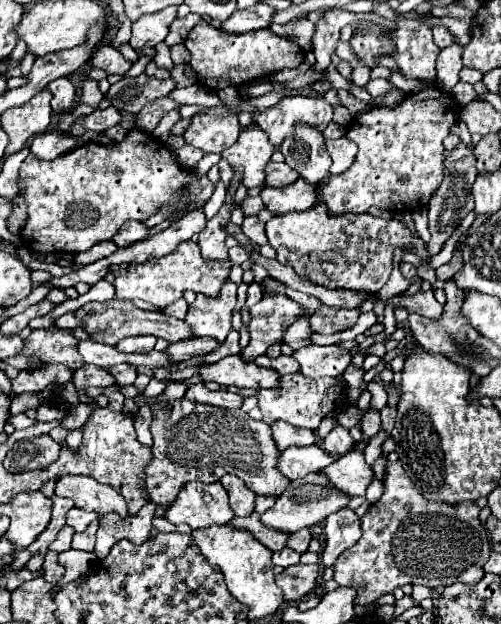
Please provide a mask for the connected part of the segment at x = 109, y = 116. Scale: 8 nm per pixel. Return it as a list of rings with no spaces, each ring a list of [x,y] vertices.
[[[111,106],[111,108],[107,108],[107,110],[97,110],[97,112],[89,114],[89,116],[81,116],[81,118],[77,120],[77,124],[73,124],[73,128],[69,130],[69,134],[75,136],[75,138],[79,138],[79,136],[83,136],[85,130],[105,132],[105,130],[117,126],[119,120],[121,120],[121,116],[119,116],[117,108]]]

